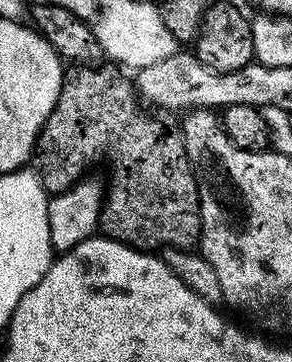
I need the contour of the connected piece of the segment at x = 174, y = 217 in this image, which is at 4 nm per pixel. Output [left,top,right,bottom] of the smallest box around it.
[34,63,200,250]

